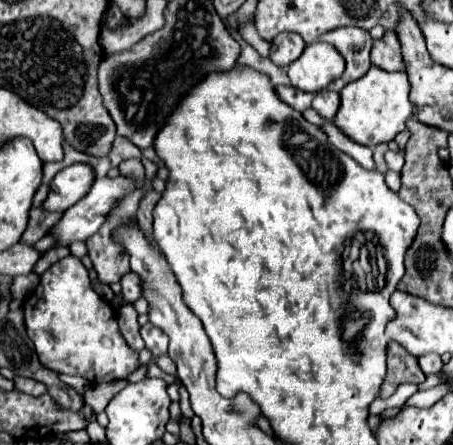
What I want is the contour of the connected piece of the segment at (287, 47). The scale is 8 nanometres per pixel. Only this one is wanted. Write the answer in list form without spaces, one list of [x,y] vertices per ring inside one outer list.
[[[279,34],[273,42],[271,42],[271,54],[269,58],[281,66],[287,68],[291,62],[295,62],[305,50],[305,42],[299,34]]]

